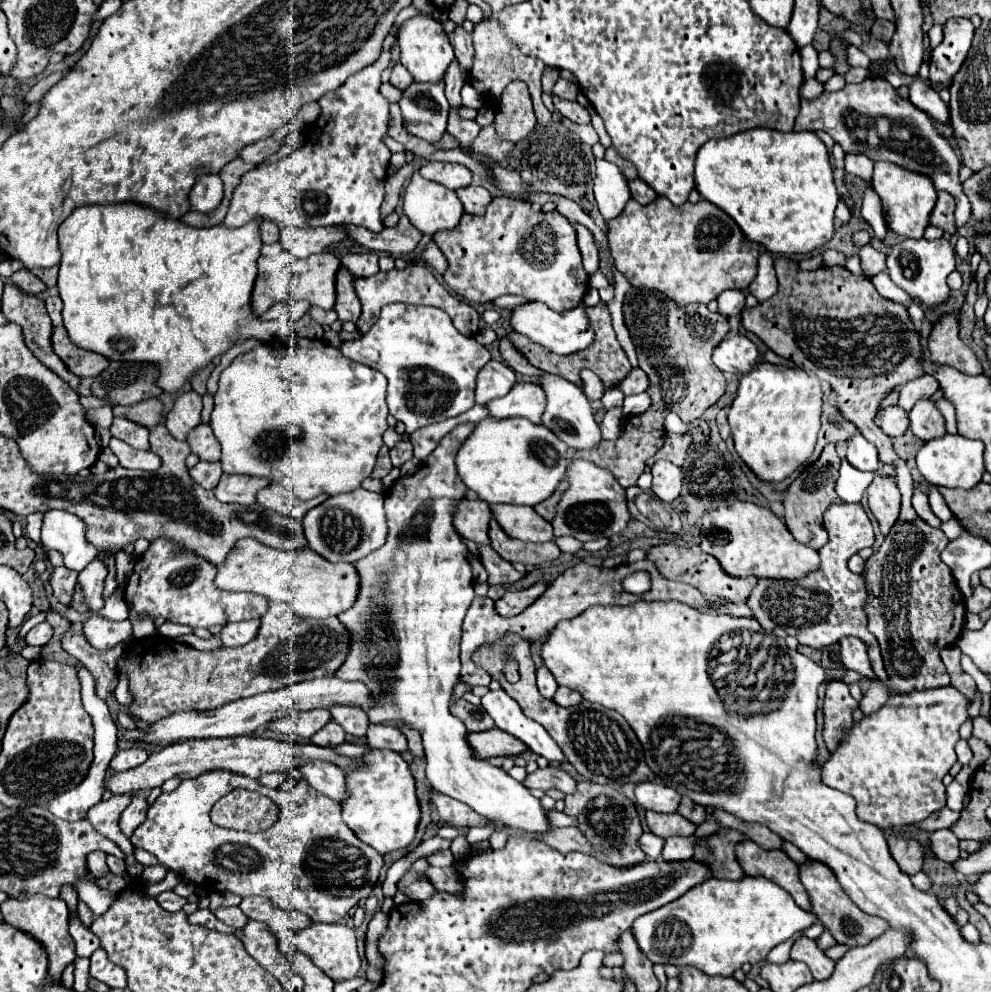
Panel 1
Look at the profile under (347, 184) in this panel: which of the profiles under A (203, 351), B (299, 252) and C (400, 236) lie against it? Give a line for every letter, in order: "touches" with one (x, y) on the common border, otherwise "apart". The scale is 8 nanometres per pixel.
A: touches (240, 226)
B: touches (314, 227)
C: touches (366, 228)

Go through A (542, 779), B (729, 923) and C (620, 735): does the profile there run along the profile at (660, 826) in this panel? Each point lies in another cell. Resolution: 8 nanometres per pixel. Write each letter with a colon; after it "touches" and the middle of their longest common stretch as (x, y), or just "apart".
A: apart
B: apart
C: apart

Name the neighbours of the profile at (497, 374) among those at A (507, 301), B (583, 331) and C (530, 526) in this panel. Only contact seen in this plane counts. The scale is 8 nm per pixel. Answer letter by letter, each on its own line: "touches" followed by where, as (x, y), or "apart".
A: apart
B: apart
C: apart

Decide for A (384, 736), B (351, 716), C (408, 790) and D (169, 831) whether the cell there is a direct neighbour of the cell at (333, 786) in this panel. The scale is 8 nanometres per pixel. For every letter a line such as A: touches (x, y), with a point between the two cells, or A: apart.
A: apart
B: apart
C: touches (346, 787)
D: touches (320, 792)

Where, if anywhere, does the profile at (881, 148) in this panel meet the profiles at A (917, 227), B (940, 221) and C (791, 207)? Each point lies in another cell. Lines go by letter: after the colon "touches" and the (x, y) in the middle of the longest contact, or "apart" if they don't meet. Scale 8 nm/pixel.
A: touches (909, 170)
B: touches (955, 206)
C: touches (804, 130)

